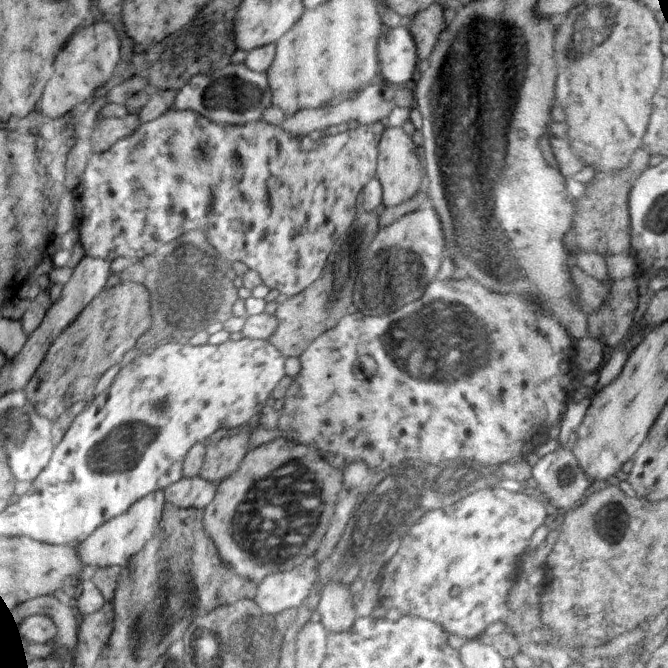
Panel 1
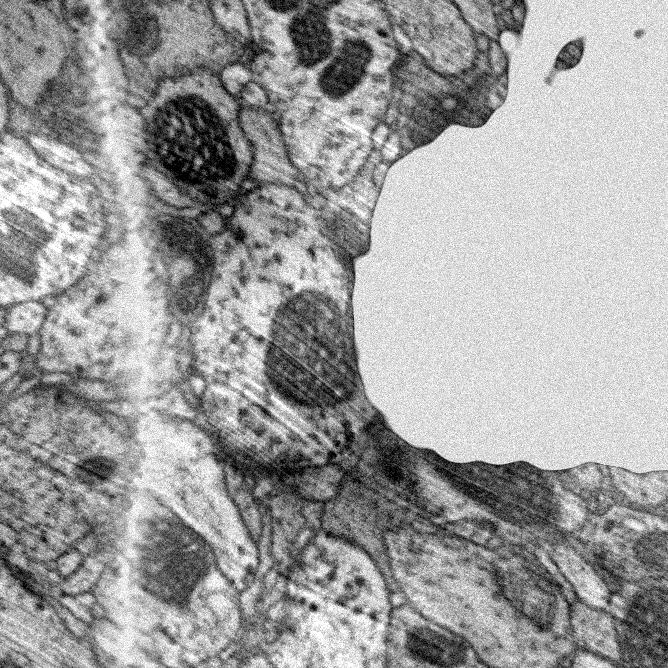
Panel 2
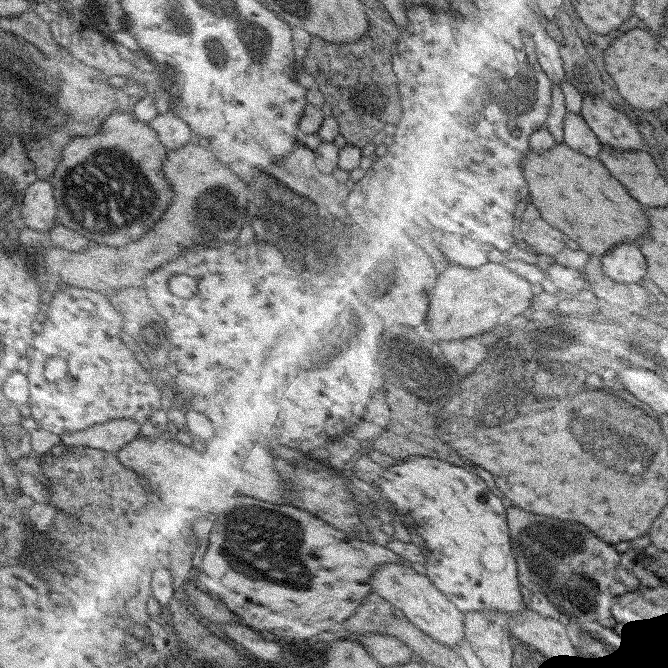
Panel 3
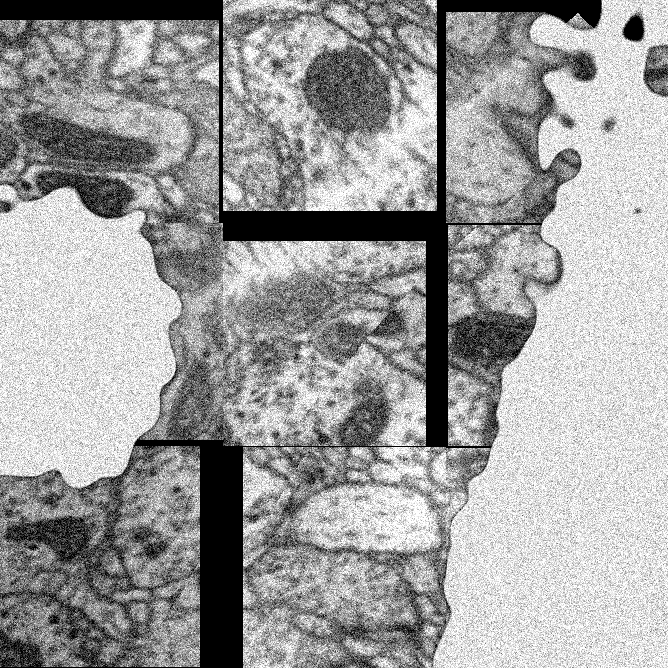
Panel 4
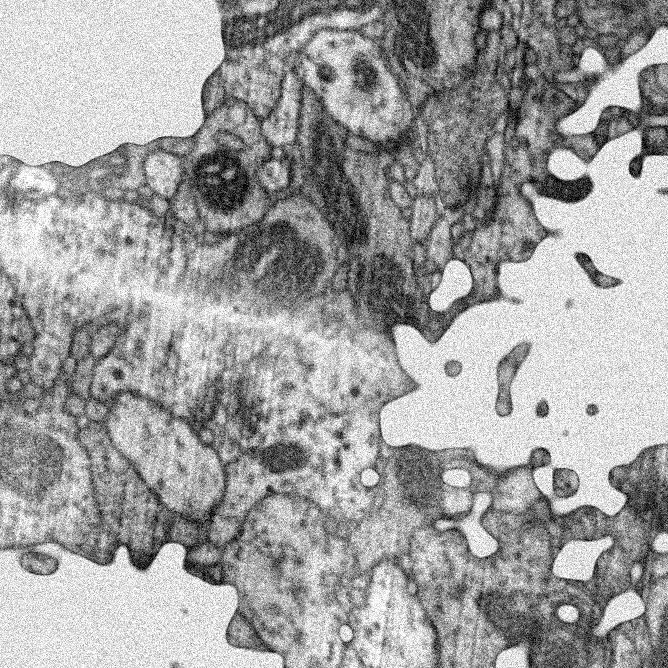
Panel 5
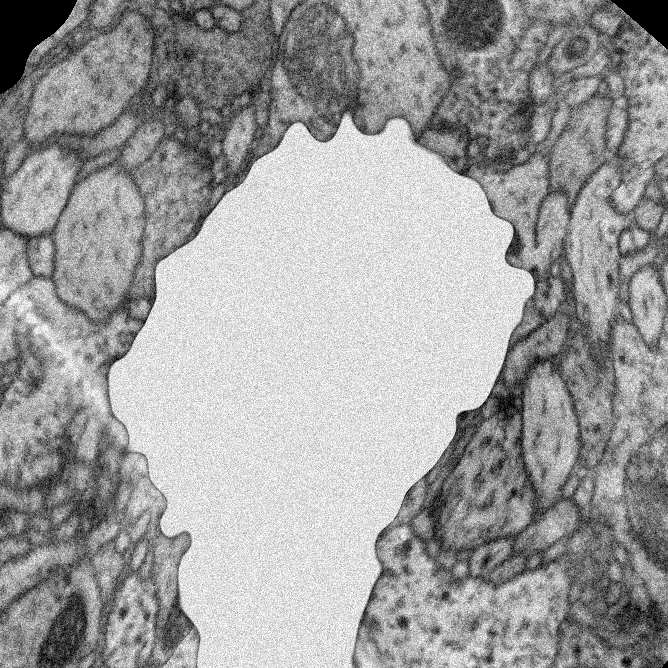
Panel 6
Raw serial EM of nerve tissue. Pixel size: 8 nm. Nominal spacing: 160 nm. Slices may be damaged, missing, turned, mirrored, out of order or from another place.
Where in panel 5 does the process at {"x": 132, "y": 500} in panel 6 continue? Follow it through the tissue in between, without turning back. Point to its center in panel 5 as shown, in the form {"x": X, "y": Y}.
{"x": 425, "y": 213}

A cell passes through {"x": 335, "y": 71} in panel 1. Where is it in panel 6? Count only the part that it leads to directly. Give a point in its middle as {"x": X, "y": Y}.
{"x": 97, "y": 240}

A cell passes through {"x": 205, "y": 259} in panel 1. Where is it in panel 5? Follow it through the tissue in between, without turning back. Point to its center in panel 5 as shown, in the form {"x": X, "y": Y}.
{"x": 461, "y": 122}

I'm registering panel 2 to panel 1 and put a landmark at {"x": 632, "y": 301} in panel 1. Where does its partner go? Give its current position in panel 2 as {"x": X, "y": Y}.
{"x": 285, "y": 533}

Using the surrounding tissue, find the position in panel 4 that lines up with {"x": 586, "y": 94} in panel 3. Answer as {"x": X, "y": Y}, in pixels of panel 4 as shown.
{"x": 421, "y": 51}

